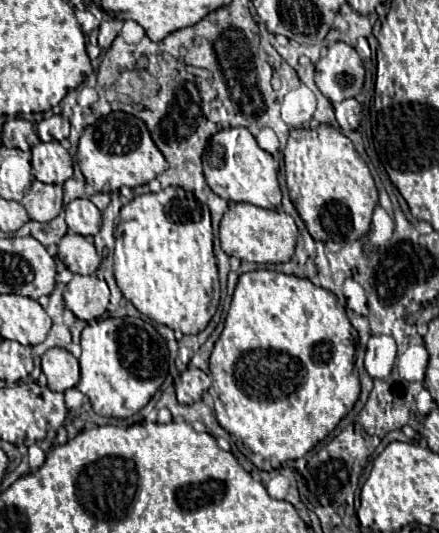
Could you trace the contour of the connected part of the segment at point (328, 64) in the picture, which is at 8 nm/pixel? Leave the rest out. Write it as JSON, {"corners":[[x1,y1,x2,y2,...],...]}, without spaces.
{"corners":[[335,42,315,66,315,84,331,102,355,98,365,82,365,68,353,46]]}

